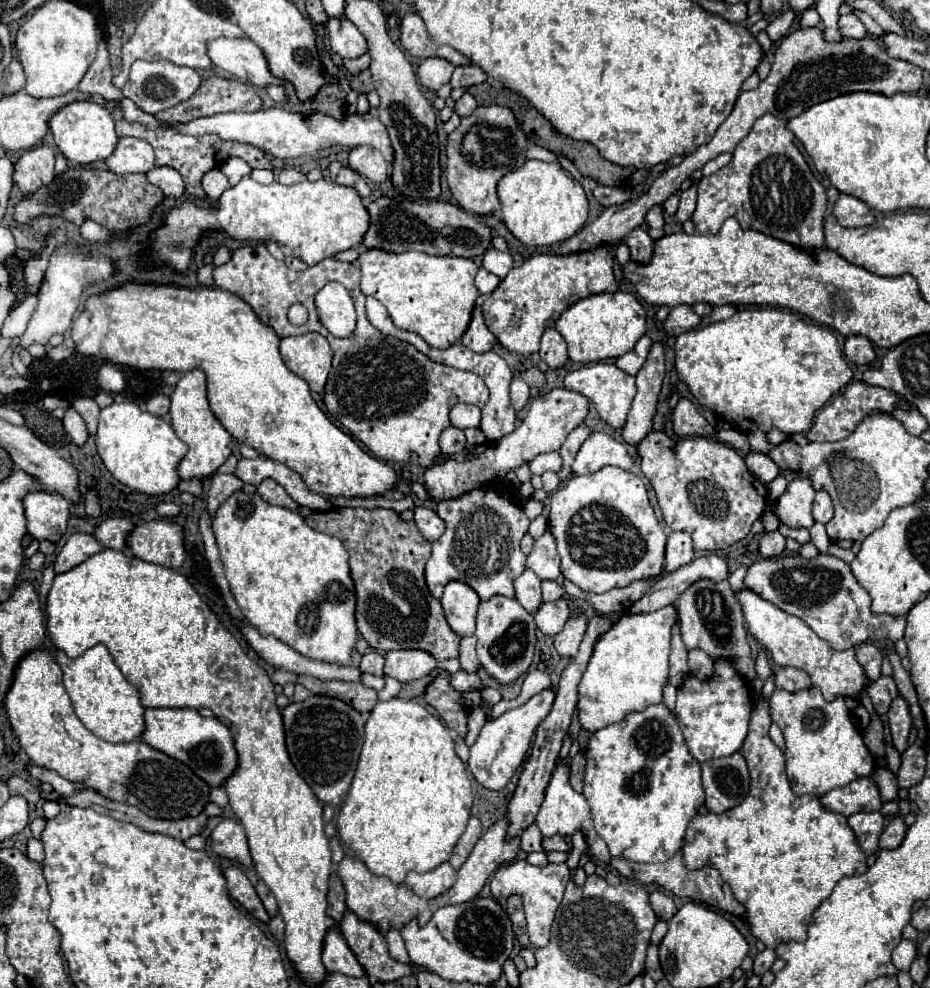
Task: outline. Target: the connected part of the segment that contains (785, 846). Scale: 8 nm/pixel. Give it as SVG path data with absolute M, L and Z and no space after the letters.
M756 698L752 706L752 718L748 736L742 746L742 754L750 770L750 792L744 802L724 814L698 814L692 818L686 830L684 844L684 864L690 870L702 868L706 862L712 862L720 876L730 884L734 898L746 908L744 920L750 926L752 934L766 944L766 948L776 948L782 942L806 940L806 928L812 922L812 912L826 900L834 886L846 876L858 876L868 870L866 854L854 840L846 816L828 812L820 800L812 794L794 794L784 770L782 750L768 738L768 728L772 720L768 714L768 702Z

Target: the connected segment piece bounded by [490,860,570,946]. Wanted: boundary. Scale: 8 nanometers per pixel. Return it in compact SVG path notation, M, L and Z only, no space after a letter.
M516 860L512 864L500 866L492 880L490 890L496 900L506 900L510 894L518 894L524 904L526 920L528 920L528 934L530 942L534 946L546 946L550 940L550 926L554 920L554 914L562 902L564 888L570 880L570 870L566 864L546 864L546 866L532 866L526 860Z

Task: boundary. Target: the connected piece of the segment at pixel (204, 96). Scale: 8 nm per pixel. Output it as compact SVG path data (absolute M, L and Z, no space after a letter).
M210 76L210 78L202 80L198 92L190 100L180 102L178 106L174 106L170 110L158 112L156 118L164 120L164 122L190 122L194 118L210 116L216 112L256 112L256 110L260 110L260 104L262 104L262 100L252 86L238 82L238 80L228 80L222 76Z

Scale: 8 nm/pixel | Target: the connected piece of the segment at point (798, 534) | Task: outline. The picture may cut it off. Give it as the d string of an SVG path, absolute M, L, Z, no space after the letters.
M780 522L780 528L778 528L786 538L794 538L794 540L798 540L800 544L806 544L808 540L810 540L810 534L808 534L808 530L806 528L788 528L788 526L784 526L782 522Z

